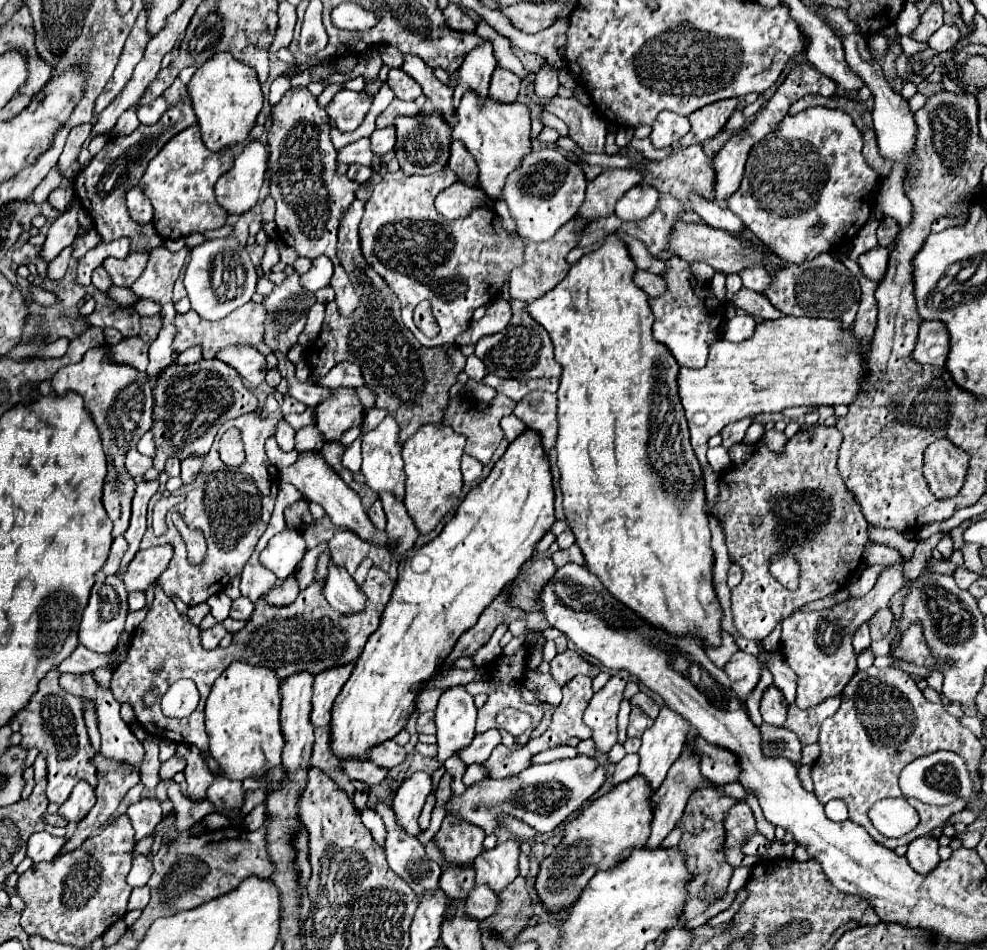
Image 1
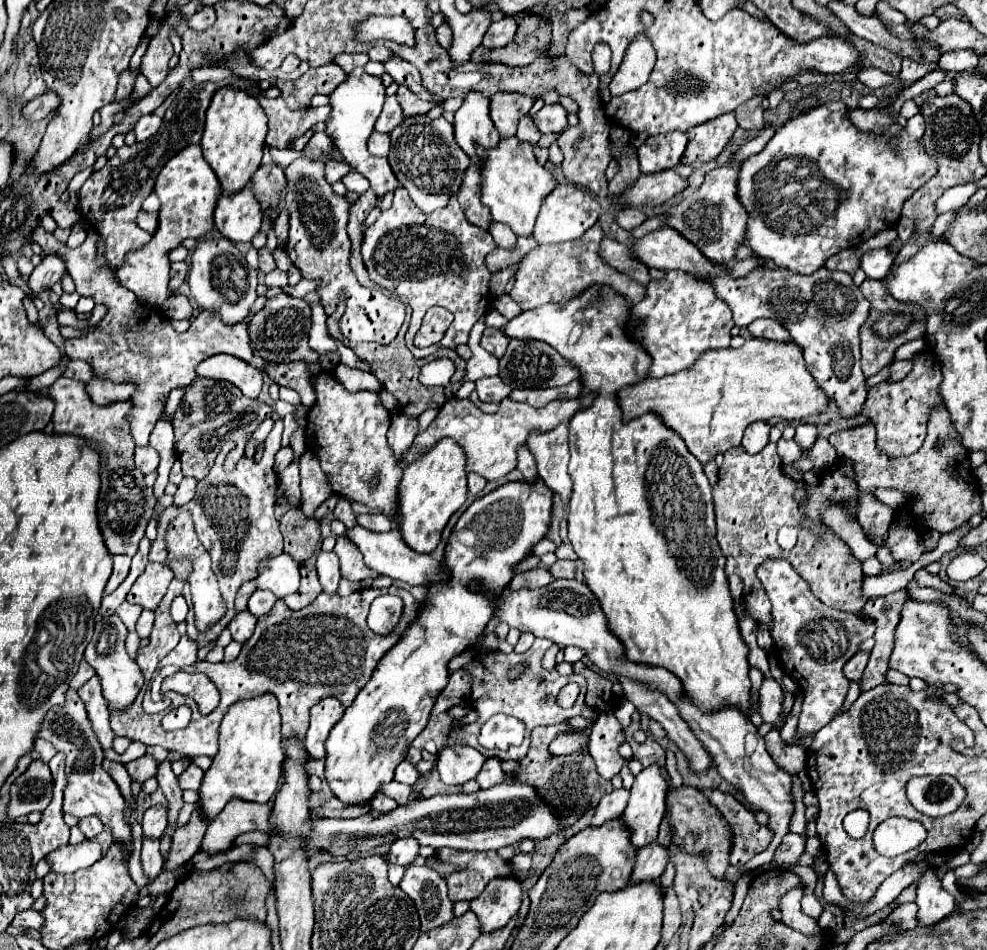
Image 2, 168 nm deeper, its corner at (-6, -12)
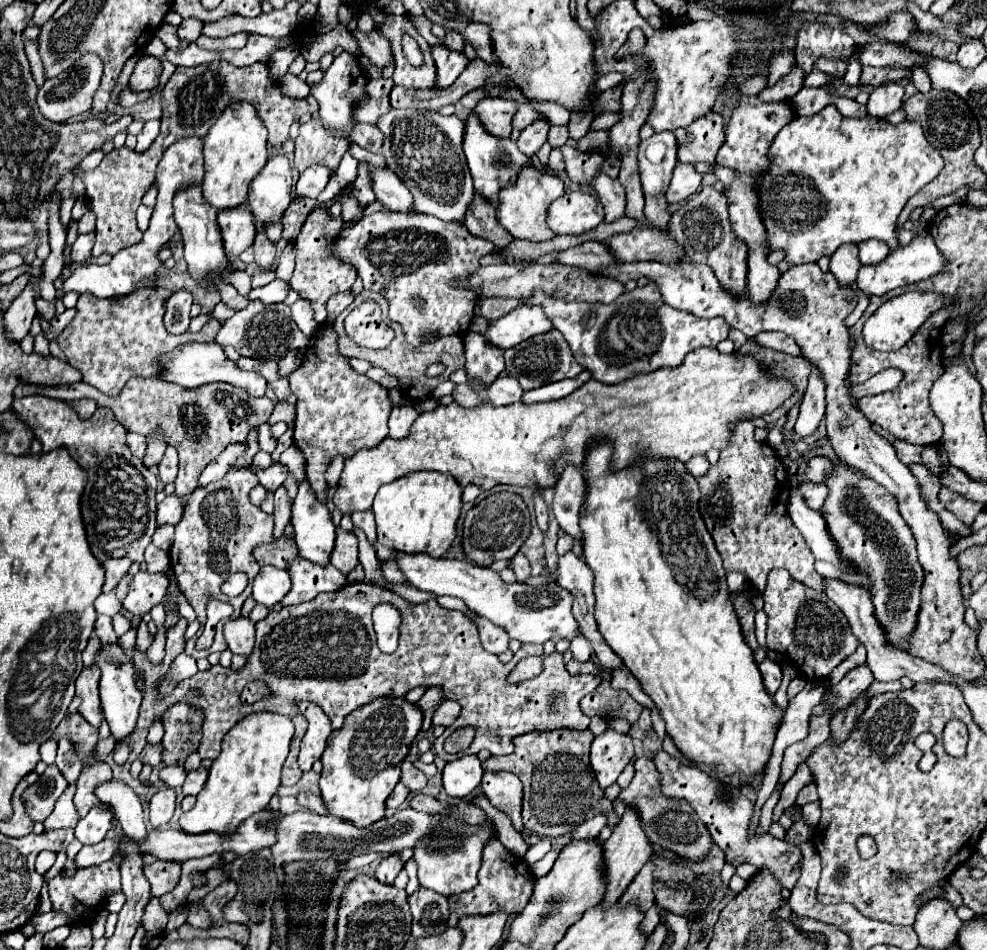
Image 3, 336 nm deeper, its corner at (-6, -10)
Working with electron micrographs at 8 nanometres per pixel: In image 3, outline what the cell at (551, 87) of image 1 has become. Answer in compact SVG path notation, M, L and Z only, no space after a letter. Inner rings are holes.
M536 121L534 125L526 127L522 133L520 133L520 139L516 141L518 143L518 149L524 153L524 155L534 155L544 143L546 143L546 133L548 133L548 123L544 121Z

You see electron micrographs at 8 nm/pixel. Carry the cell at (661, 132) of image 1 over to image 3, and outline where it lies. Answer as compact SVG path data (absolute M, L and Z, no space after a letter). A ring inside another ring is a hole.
M668 131L664 133L654 133L650 139L640 141L638 147L638 171L642 179L642 191L644 191L644 215L646 219L660 231L668 231L670 223L670 211L668 211L668 201L666 201L666 189L672 177L672 169L676 165L676 137Z

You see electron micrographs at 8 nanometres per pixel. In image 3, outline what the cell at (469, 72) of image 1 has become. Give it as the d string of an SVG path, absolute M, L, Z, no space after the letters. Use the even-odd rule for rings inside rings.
M470 113L468 123L466 123L466 133L464 133L464 153L466 153L466 161L468 161L468 169L472 173L472 181L474 181L474 189L478 195L482 195L486 201L490 203L498 203L498 193L500 187L506 187L508 183L512 183L512 179L516 179L516 171L520 171L520 167L524 167L524 163L532 163L532 159L526 155L522 155L516 147L514 141L510 139L500 139L494 137L490 133L486 133L480 123L478 117L474 113ZM500 155L506 155L510 159L510 163L502 163L498 161Z

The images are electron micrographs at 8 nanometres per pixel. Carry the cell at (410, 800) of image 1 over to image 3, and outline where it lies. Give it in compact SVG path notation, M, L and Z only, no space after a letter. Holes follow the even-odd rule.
M390 855L390 857L386 857L386 859L380 863L380 867L376 869L374 877L376 877L380 883L384 883L384 885L392 885L394 879L396 879L396 875L398 875L400 871L402 871L400 859L398 859L396 855Z

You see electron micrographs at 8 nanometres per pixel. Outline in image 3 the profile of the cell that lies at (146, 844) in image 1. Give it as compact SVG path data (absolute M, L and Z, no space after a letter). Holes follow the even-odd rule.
M174 703L162 715L164 721L164 765L180 765L184 757L198 751L204 713L188 703Z

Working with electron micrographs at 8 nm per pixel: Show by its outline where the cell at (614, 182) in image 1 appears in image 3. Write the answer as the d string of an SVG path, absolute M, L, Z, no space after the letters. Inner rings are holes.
M678 163L674 167L674 175L672 175L672 181L666 193L668 203L676 205L680 201L686 201L690 195L694 195L700 189L700 181L702 181L702 175L696 173L694 165Z

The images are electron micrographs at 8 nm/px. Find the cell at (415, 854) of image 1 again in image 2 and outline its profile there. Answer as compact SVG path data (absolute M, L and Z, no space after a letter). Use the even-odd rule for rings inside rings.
M416 863L406 865L398 887L416 903L422 931L446 925L454 917L454 903L448 897L446 881L430 867Z

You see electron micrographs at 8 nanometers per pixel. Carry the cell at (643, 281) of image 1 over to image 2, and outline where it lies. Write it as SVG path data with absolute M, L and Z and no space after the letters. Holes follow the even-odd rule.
M600 223L590 227L580 239L566 241L560 245L546 245L532 249L522 261L520 269L516 273L516 283L510 289L510 297L522 307L522 311L540 307L544 303L566 303L574 295L582 293L590 285L612 285L616 291L620 291L630 303L644 299L644 285L638 281L632 281L628 275L618 273L606 261L600 257L600 241L604 239L604 231Z

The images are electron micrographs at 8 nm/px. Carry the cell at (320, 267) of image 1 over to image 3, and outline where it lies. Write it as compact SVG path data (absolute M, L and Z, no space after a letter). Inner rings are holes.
M274 279L272 283L268 283L266 287L260 287L260 289L252 289L246 299L250 301L256 301L260 299L264 304L278 303L278 301L284 301L288 293L288 283L282 281L282 279Z

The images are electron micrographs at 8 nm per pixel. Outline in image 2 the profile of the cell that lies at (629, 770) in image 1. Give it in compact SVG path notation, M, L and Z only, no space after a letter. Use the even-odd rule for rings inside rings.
M620 787L620 789L614 789L612 793L604 795L596 807L596 813L594 813L594 819L592 819L592 825L602 825L604 821L610 821L610 819L616 819L624 813L626 809L626 803L628 803L628 789Z

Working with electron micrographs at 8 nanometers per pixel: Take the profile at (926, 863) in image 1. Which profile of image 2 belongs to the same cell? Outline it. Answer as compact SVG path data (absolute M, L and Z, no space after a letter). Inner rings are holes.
M928 867L918 881L918 925L934 925L954 909L954 897L944 891L942 879L934 867Z

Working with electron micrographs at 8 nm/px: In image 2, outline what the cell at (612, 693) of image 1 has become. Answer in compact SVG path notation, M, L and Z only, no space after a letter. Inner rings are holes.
M600 713L598 715L598 721L596 725L592 727L592 745L588 741L588 751L590 755L594 757L594 763L596 763L596 769L598 773L604 777L604 779L612 779L614 775L620 773L620 767L624 763L624 757L618 753L618 745L624 741L624 731L622 731L622 725L620 721L616 719L614 713Z

